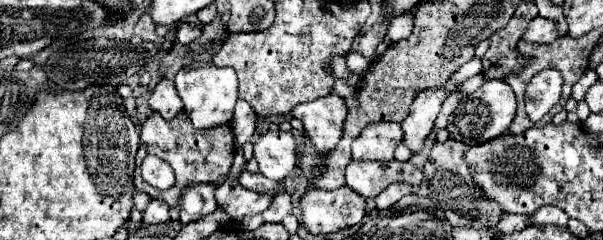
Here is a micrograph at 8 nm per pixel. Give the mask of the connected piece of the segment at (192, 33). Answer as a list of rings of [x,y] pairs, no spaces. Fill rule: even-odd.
[[[185,22],[177,30],[177,42],[179,44],[191,44],[199,36],[201,36],[201,28],[197,26],[197,22]]]

